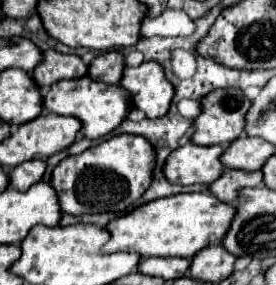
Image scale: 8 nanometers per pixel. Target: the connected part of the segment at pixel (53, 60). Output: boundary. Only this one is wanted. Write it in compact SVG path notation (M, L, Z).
M46 50L42 64L38 64L38 70L34 70L36 84L46 90L50 84L66 78L82 78L88 74L88 64L80 56L72 54L60 54L56 50Z

